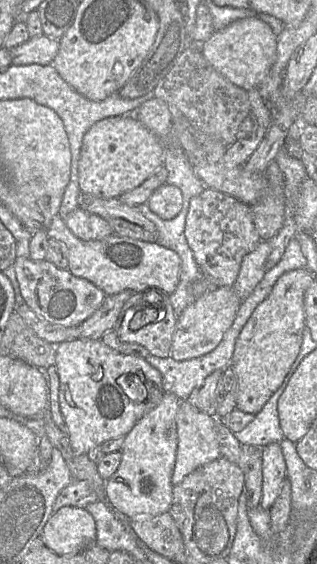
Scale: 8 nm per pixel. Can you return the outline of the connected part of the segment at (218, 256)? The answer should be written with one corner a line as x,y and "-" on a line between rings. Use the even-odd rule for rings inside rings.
210,188
191,199
185,237
203,275
218,288
233,286
244,257
262,241
253,222
251,206

